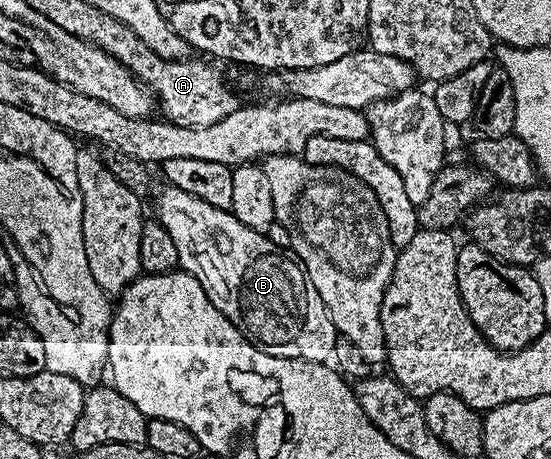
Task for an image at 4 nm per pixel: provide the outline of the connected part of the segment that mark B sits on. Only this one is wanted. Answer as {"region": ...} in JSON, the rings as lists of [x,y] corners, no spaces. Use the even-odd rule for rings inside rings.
{"region":[[[164,189],[157,218],[177,245],[179,268],[201,282],[209,302],[265,354],[330,361],[337,341],[335,323],[298,259],[274,245],[268,233],[245,226],[230,210],[209,206],[185,190]]]}

